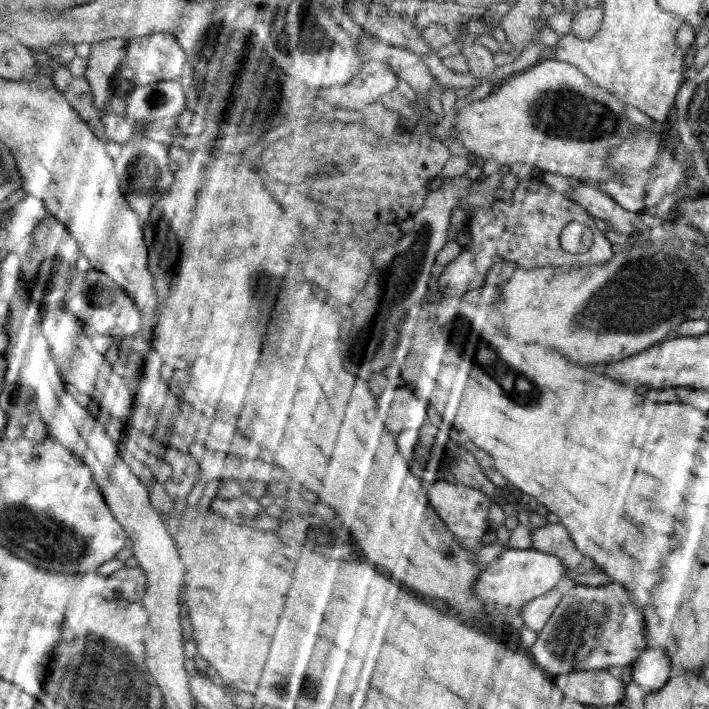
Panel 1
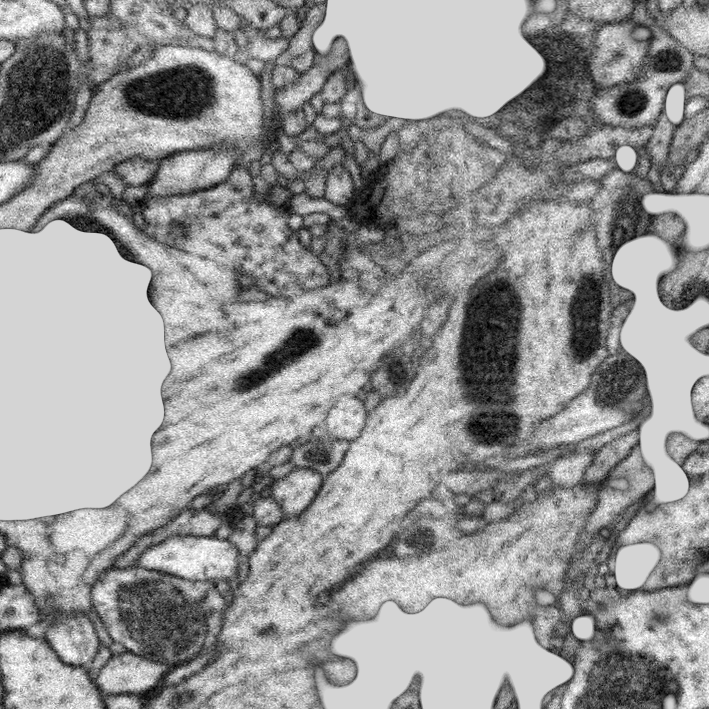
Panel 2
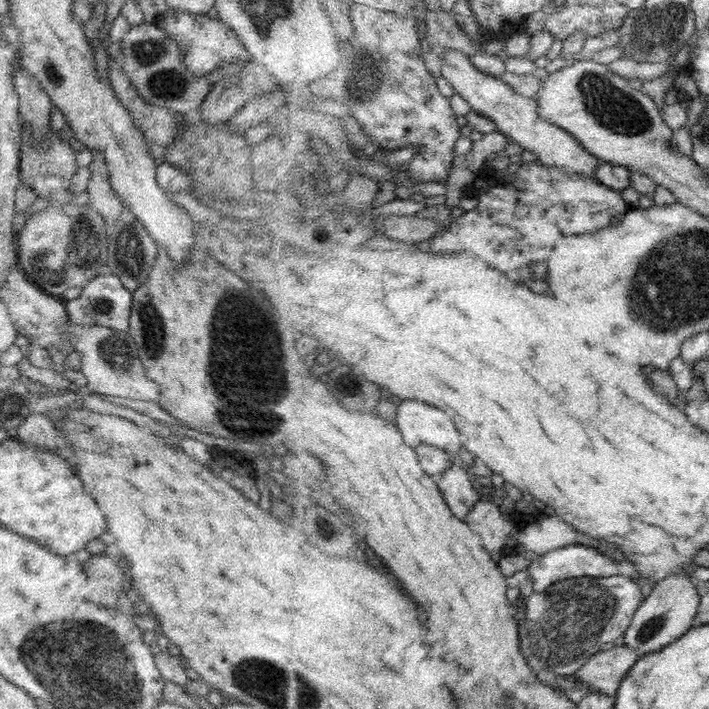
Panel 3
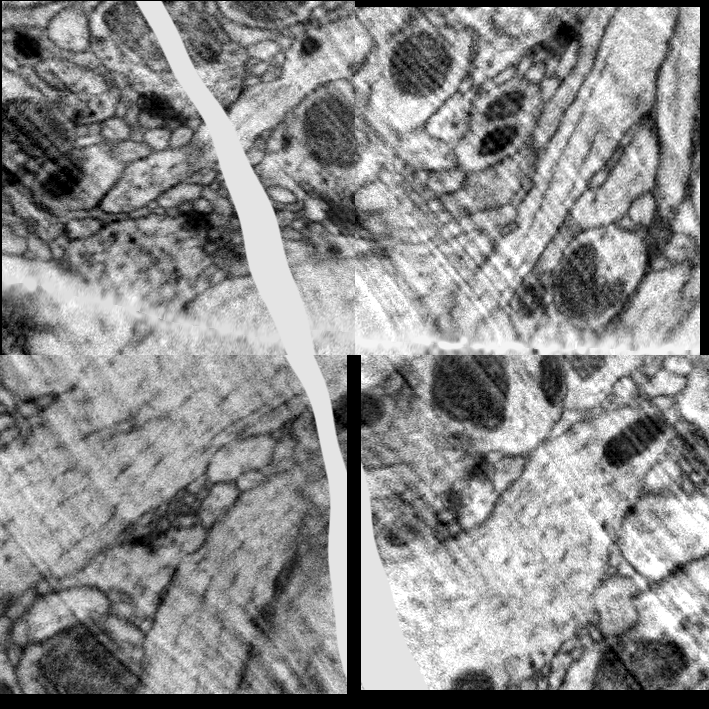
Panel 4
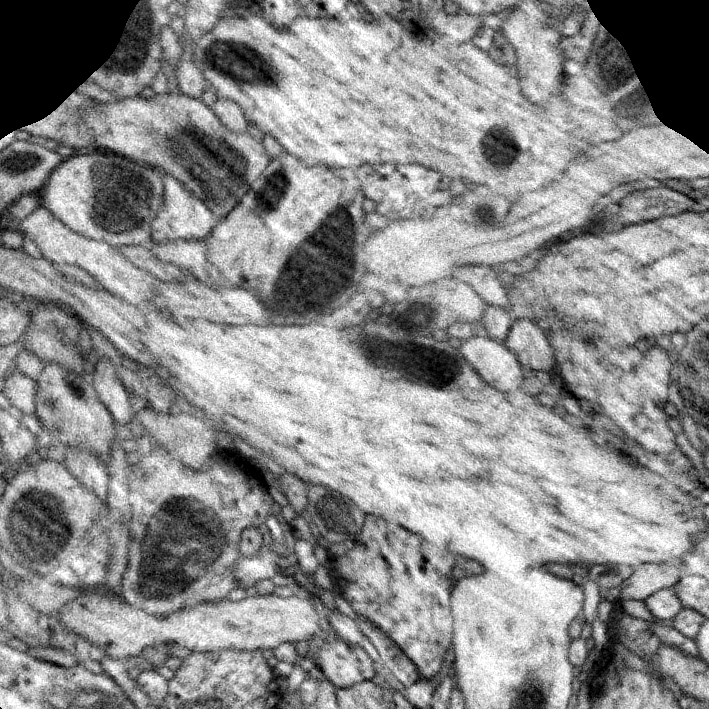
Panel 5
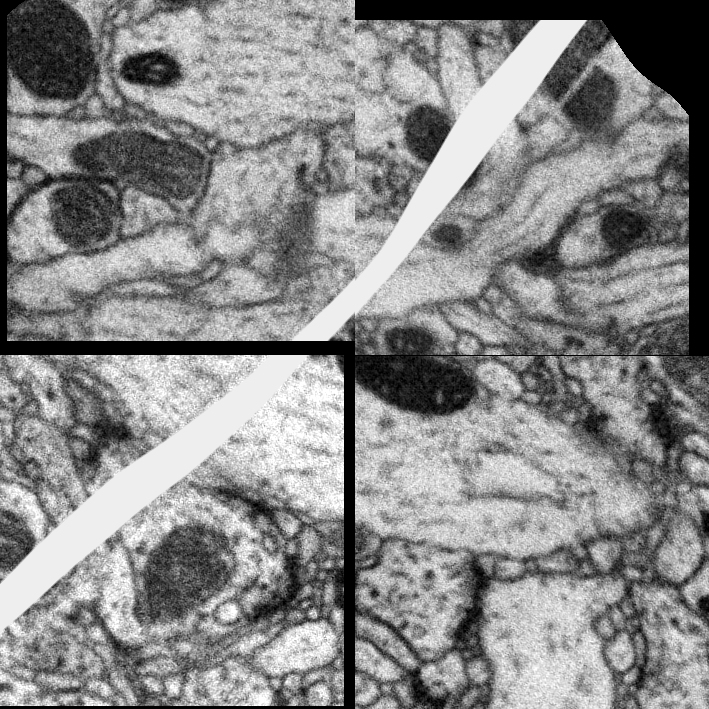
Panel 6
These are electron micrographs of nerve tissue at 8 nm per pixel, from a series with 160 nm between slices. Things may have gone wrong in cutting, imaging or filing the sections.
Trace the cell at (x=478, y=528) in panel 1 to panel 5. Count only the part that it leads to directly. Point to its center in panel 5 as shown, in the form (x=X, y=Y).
(x=529, y=341)

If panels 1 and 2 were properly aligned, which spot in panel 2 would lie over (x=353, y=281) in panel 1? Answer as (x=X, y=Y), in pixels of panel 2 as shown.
(x=406, y=298)

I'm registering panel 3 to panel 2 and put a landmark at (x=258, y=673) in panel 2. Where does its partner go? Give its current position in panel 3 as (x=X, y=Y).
(x=471, y=696)

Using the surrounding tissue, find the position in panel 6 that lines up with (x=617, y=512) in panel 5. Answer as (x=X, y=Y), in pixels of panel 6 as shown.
(x=612, y=484)

